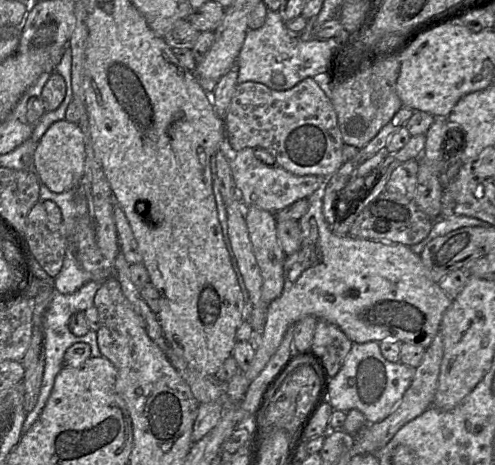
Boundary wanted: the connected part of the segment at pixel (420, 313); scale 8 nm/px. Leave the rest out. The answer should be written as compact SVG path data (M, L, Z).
M314 192L308 197L308 201L308 210L298 221L301 246L284 260L283 290L268 306L266 322L262 333L258 334L258 348L251 365L247 371L239 370L230 380L222 383L225 400L232 403L240 403L243 400L250 382L274 355L287 329L306 316L314 316L318 320L336 325L353 343L398 341L426 349L439 331L443 313L452 303L452 299L439 284L431 279L420 255L411 251L409 246L392 241L355 239L350 235L336 236L324 219L320 192Z

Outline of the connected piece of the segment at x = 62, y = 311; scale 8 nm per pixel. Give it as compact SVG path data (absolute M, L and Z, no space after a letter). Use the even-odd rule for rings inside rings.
M89 280L80 289L72 294L60 294L55 290L43 317L43 345L45 361L40 392L34 408L26 415L22 425L22 434L29 430L44 408L54 385L55 378L64 365L64 354L70 346L77 342L83 342L90 346L90 356L102 356L97 344L97 332L89 330L84 336L75 336L72 334L69 328L69 321L73 314L80 311L84 312L86 309L94 305L94 297L99 287L100 283Z

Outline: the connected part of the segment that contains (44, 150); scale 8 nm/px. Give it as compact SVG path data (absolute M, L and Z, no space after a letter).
M65 119L54 122L37 142L33 154L33 171L51 192L61 193L79 187L84 172L85 142L77 124Z

